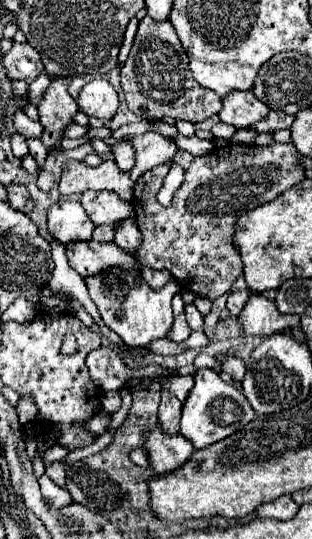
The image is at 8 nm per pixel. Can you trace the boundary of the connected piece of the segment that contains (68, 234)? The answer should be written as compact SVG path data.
M63 200L47 208L47 228L53 238L67 244L71 240L89 240L95 226L79 202Z

